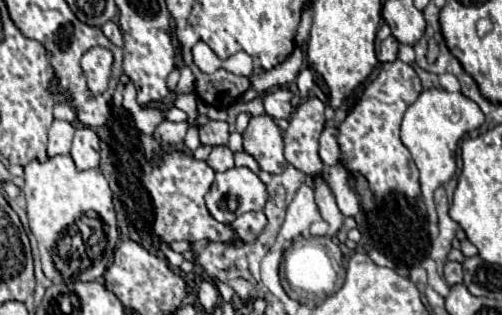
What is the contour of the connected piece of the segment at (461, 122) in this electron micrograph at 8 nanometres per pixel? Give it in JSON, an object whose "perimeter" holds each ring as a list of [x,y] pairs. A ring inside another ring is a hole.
{"perimeter":[[[425,89],[419,99],[405,111],[401,123],[401,141],[409,149],[417,169],[423,202],[427,210],[429,222],[437,223],[436,206],[433,199],[435,189],[445,185],[457,169],[457,145],[463,135],[481,127],[485,123],[485,115],[471,99],[463,97],[463,93],[449,93],[445,89]]]}

